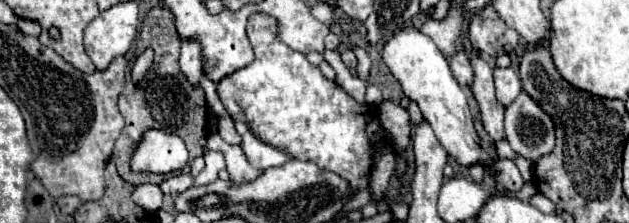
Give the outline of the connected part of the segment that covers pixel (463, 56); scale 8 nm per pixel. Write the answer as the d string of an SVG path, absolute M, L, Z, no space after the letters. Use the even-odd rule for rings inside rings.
M457 51L451 59L451 71L453 71L453 77L459 81L461 87L465 85L471 85L473 79L475 79L475 69L473 69L473 63L469 59L469 55L465 51Z

